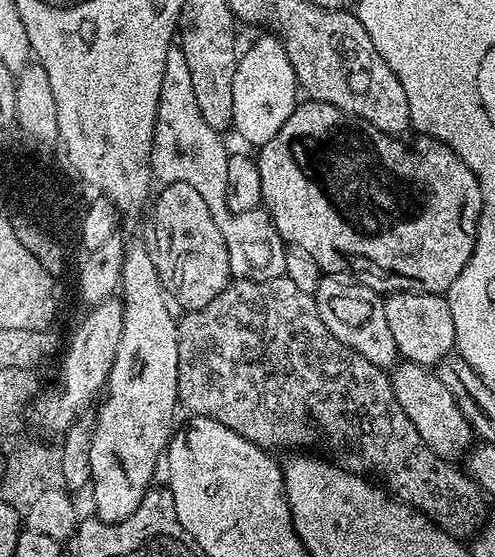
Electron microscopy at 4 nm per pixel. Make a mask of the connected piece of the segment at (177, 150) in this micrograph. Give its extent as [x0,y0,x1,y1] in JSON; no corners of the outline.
[149,45,287,280]

